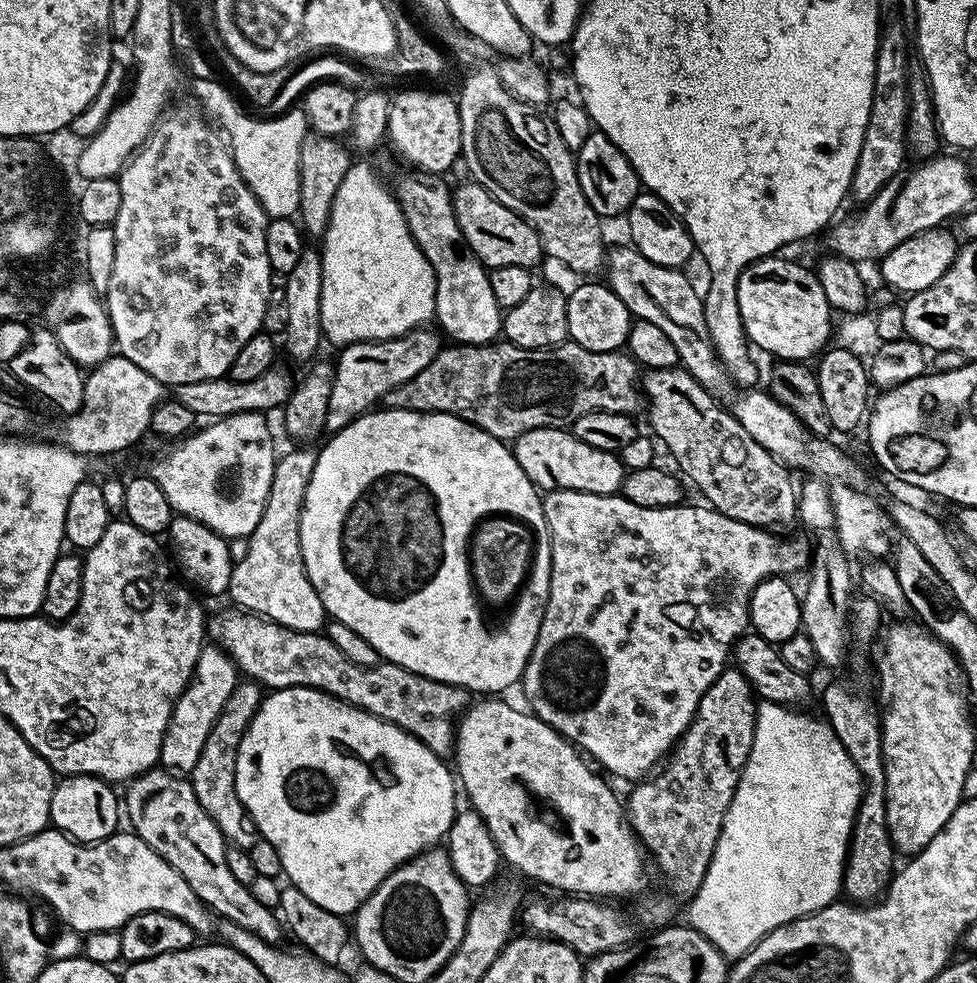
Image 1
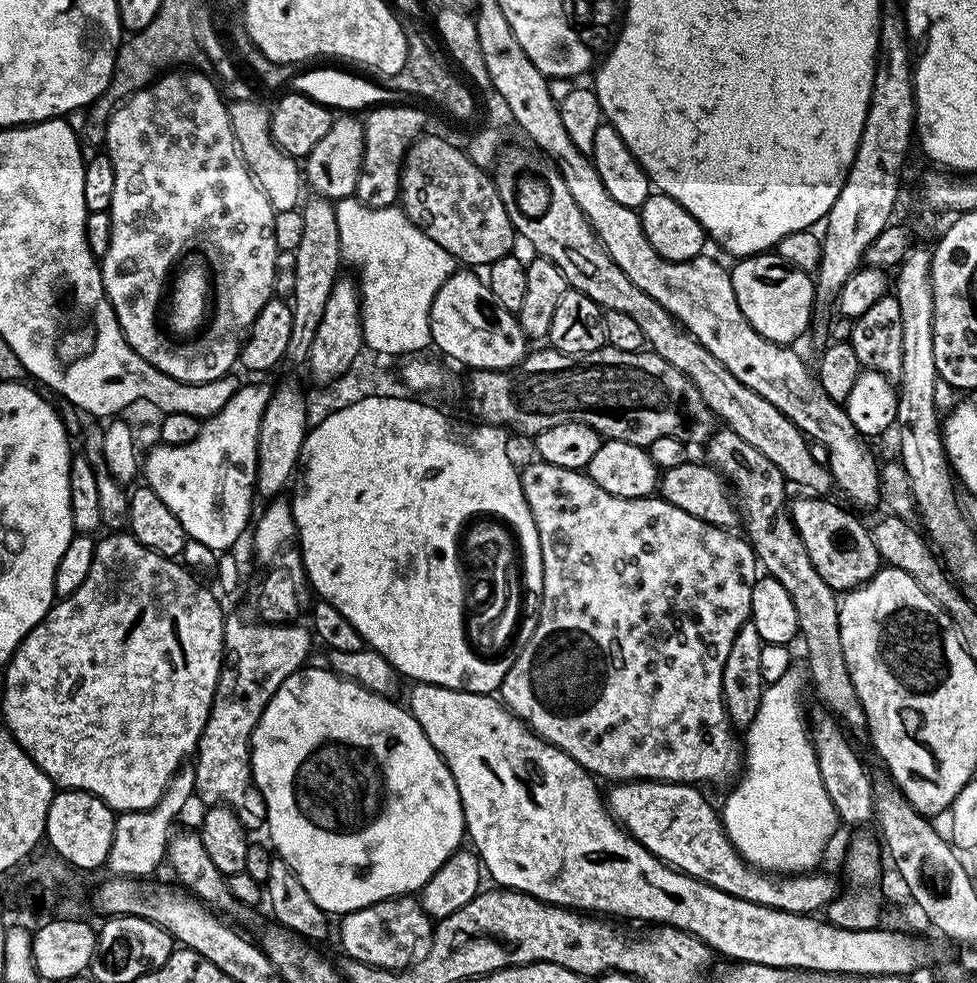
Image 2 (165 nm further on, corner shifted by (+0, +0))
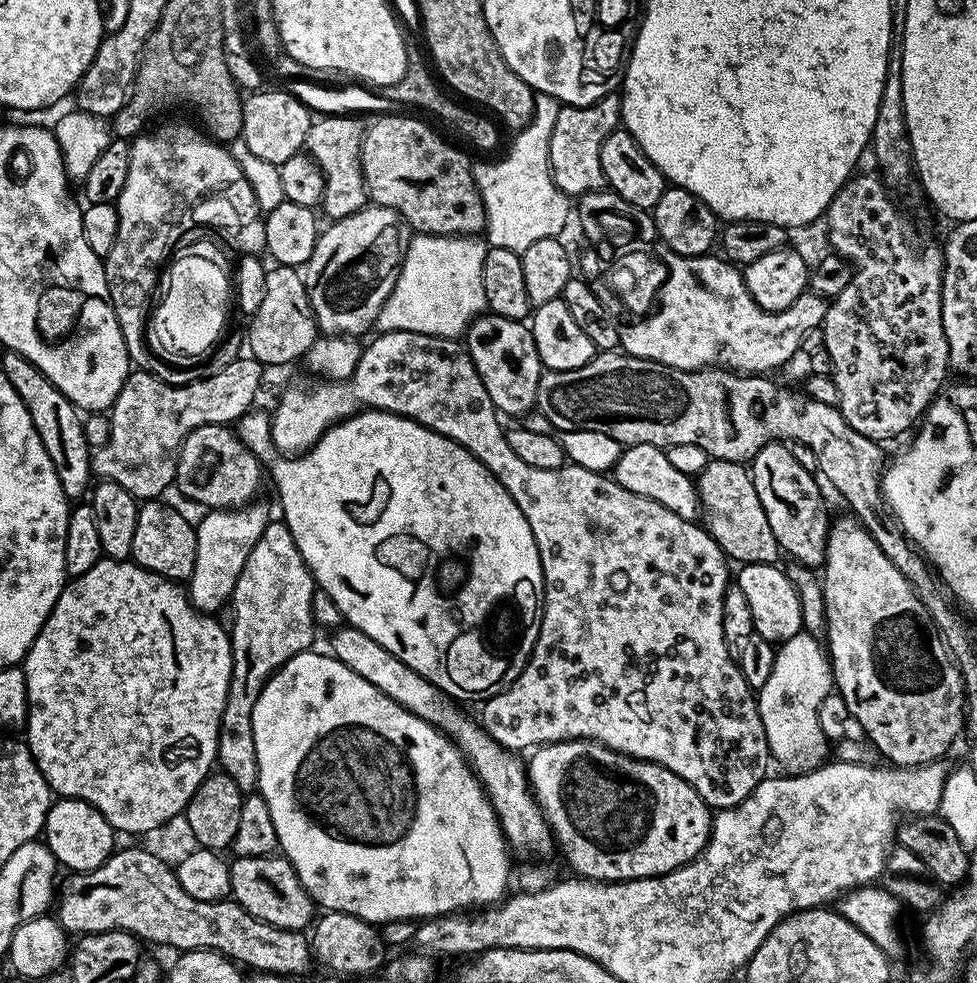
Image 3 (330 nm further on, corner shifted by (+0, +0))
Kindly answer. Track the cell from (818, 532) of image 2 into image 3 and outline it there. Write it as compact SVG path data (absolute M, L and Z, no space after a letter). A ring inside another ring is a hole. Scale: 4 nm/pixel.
M784 442L762 446L750 462L750 471L754 490L758 490L758 502L762 502L762 510L766 510L770 530L774 530L781 553L788 555L789 552L793 561L805 566L823 565L830 520L824 509L824 500L820 497L821 481L798 464L789 445Z

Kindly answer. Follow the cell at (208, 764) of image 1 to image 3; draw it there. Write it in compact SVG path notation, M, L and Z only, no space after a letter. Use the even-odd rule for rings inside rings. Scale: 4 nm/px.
M269 522L262 530L262 538L254 542L242 574L232 591L234 606L232 637L232 673L218 730L216 764L245 794L257 791L258 758L254 750L254 702L264 689L264 683L290 658L313 647L312 639L318 629L312 622L310 602L316 592L316 581L294 542L294 534L283 522Z

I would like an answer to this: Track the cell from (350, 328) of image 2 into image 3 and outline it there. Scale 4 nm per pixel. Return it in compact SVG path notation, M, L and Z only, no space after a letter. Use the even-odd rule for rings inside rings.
M366 206L354 214L333 220L329 228L319 233L314 254L302 266L304 285L310 298L310 306L316 315L317 329L326 336L348 336L360 338L364 331L375 325L386 298L394 290L394 282L400 273L404 252L414 235L407 222L389 208Z

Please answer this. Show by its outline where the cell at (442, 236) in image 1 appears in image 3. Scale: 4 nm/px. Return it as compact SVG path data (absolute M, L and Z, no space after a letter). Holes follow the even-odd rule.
M481 314L468 326L466 333L466 351L468 357L474 362L482 382L486 386L486 394L490 394L490 402L497 413L520 418L525 413L536 408L536 395L538 394L538 382L542 365L538 358L538 350L534 346L531 327L527 323L502 318L491 314Z

